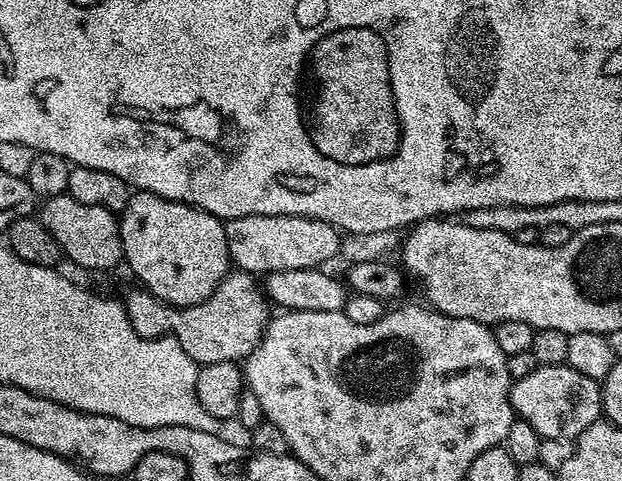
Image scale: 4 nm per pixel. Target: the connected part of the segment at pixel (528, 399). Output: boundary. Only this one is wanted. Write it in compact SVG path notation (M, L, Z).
M569 365L539 366L529 376L511 384L511 407L516 415L537 428L539 437L578 439L589 424L600 421L603 392L600 383Z

